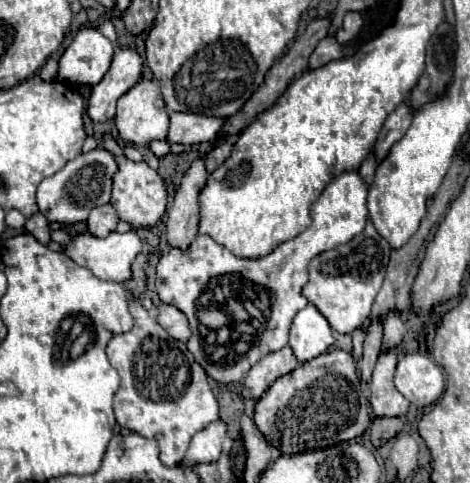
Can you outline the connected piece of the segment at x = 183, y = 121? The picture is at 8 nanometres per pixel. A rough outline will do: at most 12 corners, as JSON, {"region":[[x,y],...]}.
{"region":[[169,113],[171,145],[213,141],[225,119]]}

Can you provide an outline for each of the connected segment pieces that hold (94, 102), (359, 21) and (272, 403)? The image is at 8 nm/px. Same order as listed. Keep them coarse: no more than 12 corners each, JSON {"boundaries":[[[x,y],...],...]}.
{"boundaries":[[[135,49],[115,51],[93,87],[87,113],[95,123],[115,117],[119,97],[143,77]],[[347,13],[343,29],[335,37],[339,43],[355,41],[363,27],[359,13]],[[333,349],[279,377],[255,423],[281,453],[365,433],[355,357]]]}

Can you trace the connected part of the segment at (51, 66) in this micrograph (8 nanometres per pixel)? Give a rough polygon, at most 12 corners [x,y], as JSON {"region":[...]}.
{"region":[[47,59],[39,75],[43,81],[55,81],[59,63]]}

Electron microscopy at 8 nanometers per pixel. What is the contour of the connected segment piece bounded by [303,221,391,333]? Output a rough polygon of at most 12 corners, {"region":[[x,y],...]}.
{"region":[[373,223],[311,259],[303,295],[333,331],[369,319],[389,243]]}

